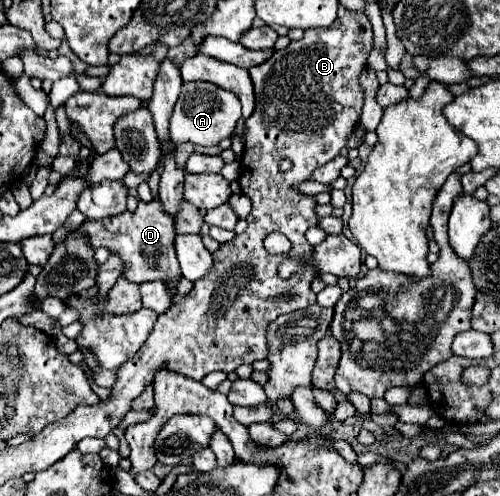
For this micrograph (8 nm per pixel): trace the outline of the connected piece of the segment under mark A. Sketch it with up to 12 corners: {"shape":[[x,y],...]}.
{"shape":[[185,82],[171,140],[215,146],[241,118],[235,94]]}

